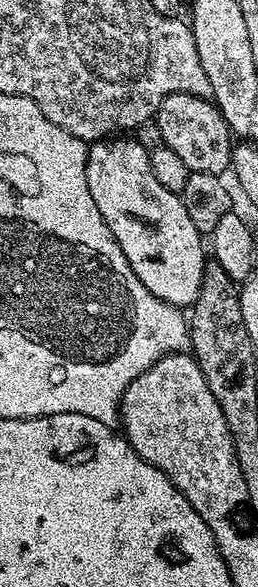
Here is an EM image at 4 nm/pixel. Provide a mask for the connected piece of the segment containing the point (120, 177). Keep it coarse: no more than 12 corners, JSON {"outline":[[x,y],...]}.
{"outline":[[134,137],[86,153],[88,193],[144,289],[194,304],[208,262]]}

